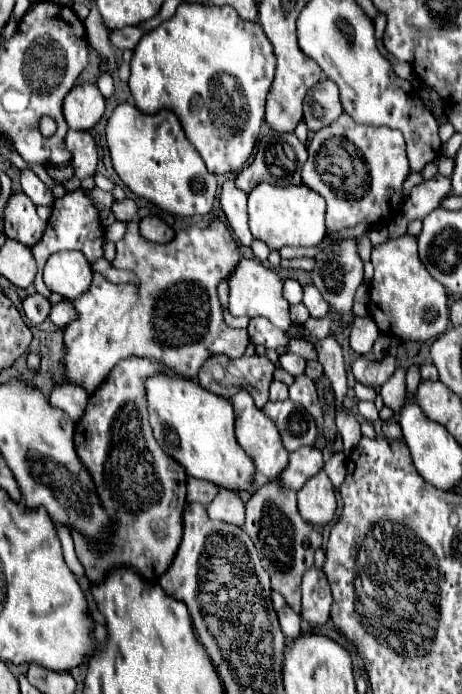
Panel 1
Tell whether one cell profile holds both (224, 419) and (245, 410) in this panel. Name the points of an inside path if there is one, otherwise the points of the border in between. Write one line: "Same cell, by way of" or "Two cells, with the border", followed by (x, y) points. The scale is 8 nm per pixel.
Two cells, with the border (231, 399), (236, 411), (236, 440), (242, 447), (242, 450), (248, 455), (248, 458), (252, 460), (257, 473)

